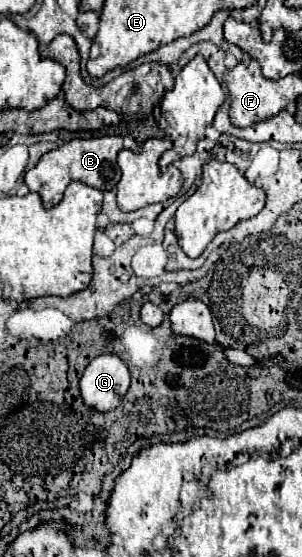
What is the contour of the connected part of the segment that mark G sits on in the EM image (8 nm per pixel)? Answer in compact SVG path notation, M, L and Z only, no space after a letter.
M116 354L96 356L80 376L84 404L98 412L114 410L130 386L130 372Z

